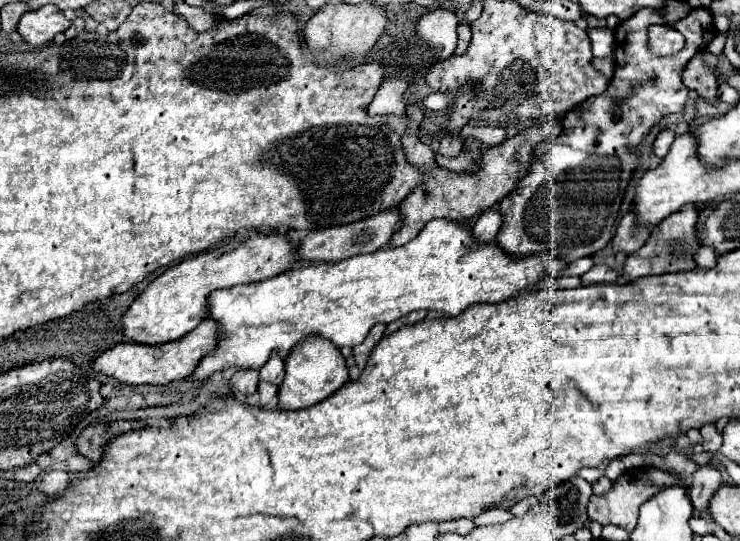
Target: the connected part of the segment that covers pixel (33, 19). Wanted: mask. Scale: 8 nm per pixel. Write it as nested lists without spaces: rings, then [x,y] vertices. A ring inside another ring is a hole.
[[[44,5],[36,11],[26,11],[24,17],[20,17],[16,33],[30,45],[40,47],[54,39],[56,33],[64,33],[70,27],[70,21],[66,15],[56,9],[54,5]]]

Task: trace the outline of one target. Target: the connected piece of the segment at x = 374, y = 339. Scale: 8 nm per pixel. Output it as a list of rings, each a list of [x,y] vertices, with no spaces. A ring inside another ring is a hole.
[[[384,323],[374,325],[374,327],[370,329],[368,337],[366,337],[366,339],[364,339],[360,345],[352,347],[352,353],[354,353],[356,365],[360,367],[360,371],[364,371],[364,367],[366,367],[366,361],[368,361],[370,353],[374,351],[374,347],[380,343],[380,339],[382,339],[382,335],[384,335],[384,329],[386,329],[386,325],[384,325]]]

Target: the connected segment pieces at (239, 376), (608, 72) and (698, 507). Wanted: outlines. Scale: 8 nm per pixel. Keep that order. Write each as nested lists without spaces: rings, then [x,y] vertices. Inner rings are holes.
[[[236,371],[232,375],[232,379],[228,381],[232,391],[240,391],[244,395],[254,395],[256,393],[256,385],[258,385],[258,371]]]
[[[606,57],[606,59],[592,59],[592,67],[596,67],[596,71],[600,75],[604,75],[606,79],[610,79],[614,75],[614,57]]]
[[[712,465],[700,467],[692,477],[690,477],[690,501],[694,505],[694,513],[706,511],[710,499],[714,497],[716,489],[720,487],[722,477],[720,471],[714,469]]]

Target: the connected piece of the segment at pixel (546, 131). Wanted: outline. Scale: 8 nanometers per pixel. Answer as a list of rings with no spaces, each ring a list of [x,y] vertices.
[[[408,103],[406,113],[412,117],[412,125],[410,125],[408,133],[404,135],[404,151],[406,151],[408,161],[412,161],[412,165],[418,165],[420,169],[424,169],[424,173],[428,173],[428,181],[424,181],[424,185],[420,185],[420,189],[414,189],[412,195],[408,195],[400,203],[398,213],[402,217],[402,225],[390,237],[390,243],[388,243],[390,247],[400,247],[400,245],[408,243],[432,219],[448,219],[448,221],[456,221],[456,223],[468,223],[470,219],[474,221],[478,215],[482,215],[486,209],[490,209],[494,203],[502,201],[506,195],[510,195],[516,189],[518,181],[528,173],[536,145],[556,137],[562,131],[560,121],[548,121],[540,127],[526,129],[524,133],[510,137],[504,143],[490,147],[482,155],[480,169],[476,173],[472,173],[472,177],[456,177],[456,173],[444,173],[444,169],[436,169],[436,165],[432,165],[432,157],[434,157],[432,147],[422,143],[418,137],[418,125],[424,117],[422,107],[418,103]]]

